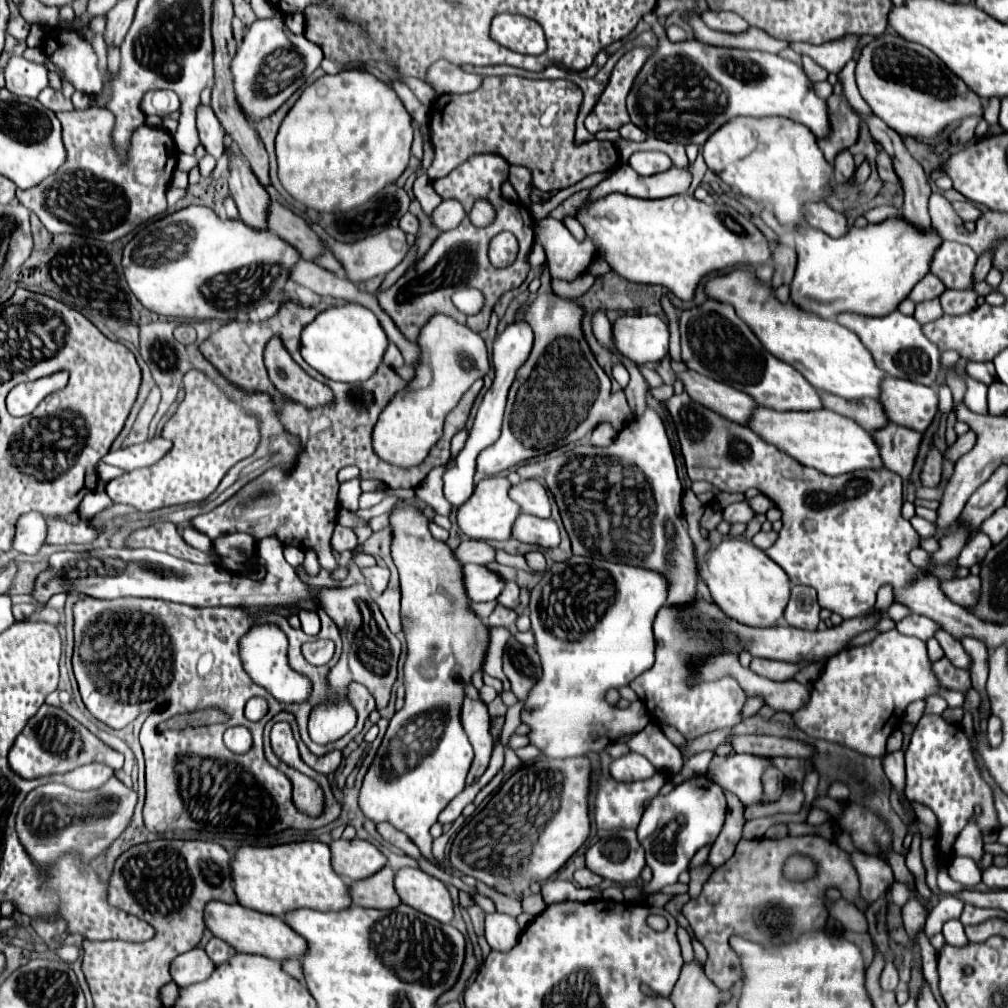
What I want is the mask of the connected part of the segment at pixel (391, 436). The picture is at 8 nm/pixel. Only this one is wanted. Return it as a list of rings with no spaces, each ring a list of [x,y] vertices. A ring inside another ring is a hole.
[[[431,317],[421,329],[417,343],[421,347],[421,361],[415,367],[415,379],[407,385],[405,391],[399,391],[391,399],[389,407],[383,409],[373,429],[375,453],[381,459],[401,467],[417,465],[427,457],[429,449],[441,437],[445,415],[453,409],[453,405],[457,405],[473,381],[485,377],[489,371],[485,341],[479,337],[479,333],[471,331],[465,325],[459,325],[451,317]]]

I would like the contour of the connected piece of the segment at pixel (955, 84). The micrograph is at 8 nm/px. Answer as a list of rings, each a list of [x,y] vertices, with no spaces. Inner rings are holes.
[[[881,35],[861,49],[857,87],[873,113],[901,137],[933,139],[967,117],[983,115],[981,97],[951,73],[931,49],[899,35]]]

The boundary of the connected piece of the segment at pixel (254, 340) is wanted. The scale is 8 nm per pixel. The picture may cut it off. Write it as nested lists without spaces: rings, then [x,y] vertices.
[[[271,319],[267,321],[229,321],[227,325],[223,325],[219,331],[215,331],[203,345],[201,345],[201,353],[205,355],[205,359],[209,359],[229,381],[237,383],[239,387],[247,389],[247,391],[267,391],[271,395],[275,395],[275,389],[267,377],[267,369],[263,365],[263,347],[265,343],[271,339],[271,335],[275,333],[275,325],[271,323]]]

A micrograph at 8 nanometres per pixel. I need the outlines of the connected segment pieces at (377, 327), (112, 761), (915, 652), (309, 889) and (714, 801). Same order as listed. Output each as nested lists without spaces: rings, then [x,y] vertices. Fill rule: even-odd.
[[[341,303],[325,309],[301,333],[301,355],[321,375],[333,381],[355,383],[369,379],[383,363],[389,339],[373,311],[357,303]]]
[[[43,705],[35,717],[29,719],[21,735],[15,739],[11,751],[9,751],[9,765],[11,769],[23,777],[23,779],[35,779],[41,775],[53,775],[53,773],[67,773],[79,765],[85,763],[105,763],[113,769],[123,767],[123,755],[109,745],[105,745],[101,739],[91,735],[83,725],[69,717],[63,709]],[[79,737],[79,741],[77,741]],[[75,745],[81,745],[79,749]]]
[[[897,629],[879,633],[871,643],[839,651],[825,663],[821,677],[811,685],[811,697],[805,707],[791,717],[809,737],[841,743],[869,757],[883,757],[889,735],[901,725],[905,707],[913,701],[941,695],[949,707],[963,707],[965,695],[945,689],[933,671],[927,645],[917,637],[897,633]]]
[[[303,841],[303,843],[287,843],[277,847],[241,847],[235,855],[233,865],[233,885],[235,895],[243,907],[285,917],[285,913],[295,909],[317,909],[317,911],[343,911],[351,907],[349,883],[345,883],[331,865],[331,849],[321,841]]]
[[[695,779],[675,787],[671,793],[663,797],[655,797],[637,827],[639,843],[645,849],[647,865],[653,871],[653,879],[649,883],[651,891],[659,891],[665,885],[677,883],[679,875],[689,869],[689,861],[697,853],[699,847],[713,843],[723,829],[727,815],[727,799],[723,789],[717,787],[713,781]]]

